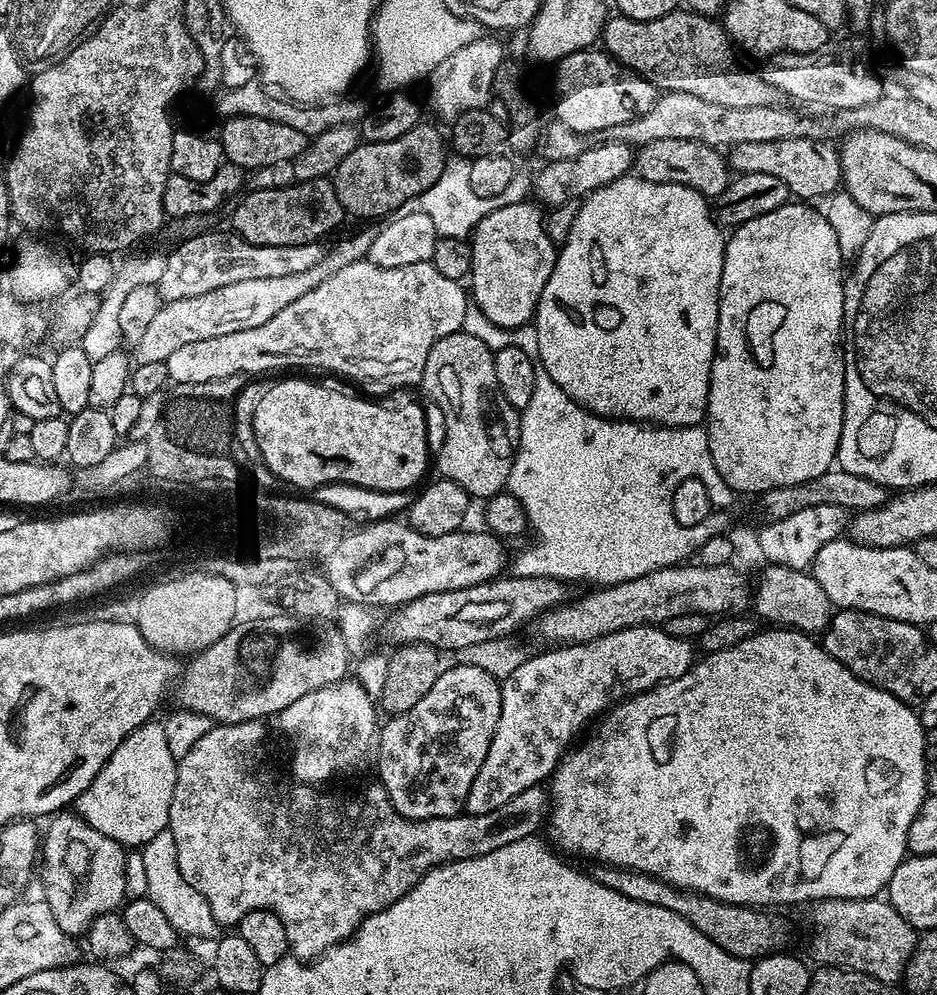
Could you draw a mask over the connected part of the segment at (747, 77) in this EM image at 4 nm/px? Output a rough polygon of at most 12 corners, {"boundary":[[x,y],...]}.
{"boundary":[[691,10],[604,21],[602,48],[665,92],[772,106],[725,25]]}

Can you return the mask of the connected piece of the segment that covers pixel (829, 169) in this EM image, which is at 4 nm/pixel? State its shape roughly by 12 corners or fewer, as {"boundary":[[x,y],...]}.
{"boundary":[[802,138],[742,142],[736,174],[774,174],[812,202],[841,187],[840,153]]}

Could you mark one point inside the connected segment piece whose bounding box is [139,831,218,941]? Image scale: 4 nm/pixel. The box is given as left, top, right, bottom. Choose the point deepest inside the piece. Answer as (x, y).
(185, 909)

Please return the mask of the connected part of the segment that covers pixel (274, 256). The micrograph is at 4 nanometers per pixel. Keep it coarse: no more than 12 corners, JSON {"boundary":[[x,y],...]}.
{"boundary":[[197,231],[160,272],[161,301],[322,262],[323,243],[254,246]]}

